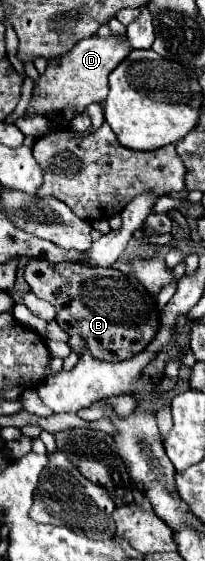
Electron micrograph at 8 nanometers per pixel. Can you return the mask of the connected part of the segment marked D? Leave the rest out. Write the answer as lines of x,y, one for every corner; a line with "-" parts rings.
114,34
110,38
90,36
78,40
70,52
52,58
46,72
40,74
40,78
34,82
26,116
50,116
54,112
64,112
66,108
70,108
74,114
82,114
88,104
100,104
108,96
108,74
126,58
128,52
128,40
120,40

